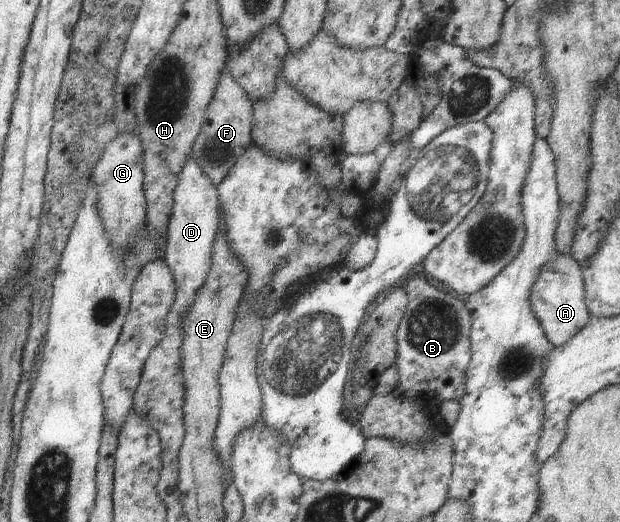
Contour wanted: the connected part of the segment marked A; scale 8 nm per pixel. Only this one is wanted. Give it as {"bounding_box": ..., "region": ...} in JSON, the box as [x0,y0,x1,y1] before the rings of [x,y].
{"bounding_box":[530,255,593,347],"region":[[[561,255],[546,265],[530,296],[532,307],[548,339],[555,347],[562,347],[584,329],[593,317],[586,303],[586,284],[582,266],[571,255]]]}

